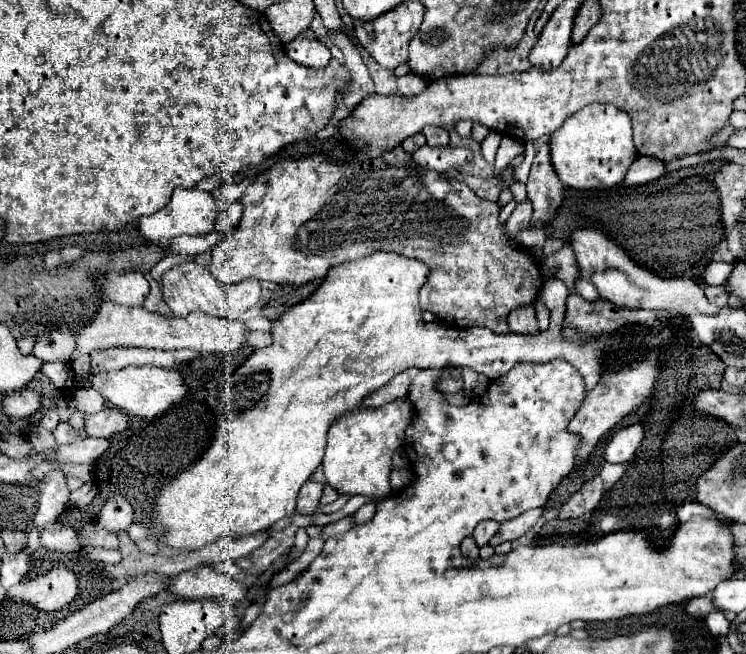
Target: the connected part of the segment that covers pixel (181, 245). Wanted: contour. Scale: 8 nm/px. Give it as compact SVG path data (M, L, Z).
M208 232L202 236L178 236L174 240L170 240L168 252L170 254L198 254L198 252L206 252L212 250L220 238L224 238L224 234L218 232Z

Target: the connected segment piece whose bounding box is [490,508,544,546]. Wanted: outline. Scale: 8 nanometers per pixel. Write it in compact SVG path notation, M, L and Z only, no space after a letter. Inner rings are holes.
M536 508L536 510L528 510L528 512L524 512L520 518L502 522L498 534L490 540L490 546L498 546L498 544L502 544L502 542L518 540L520 536L524 536L524 534L536 524L536 520L542 516L542 512L544 512L544 508Z

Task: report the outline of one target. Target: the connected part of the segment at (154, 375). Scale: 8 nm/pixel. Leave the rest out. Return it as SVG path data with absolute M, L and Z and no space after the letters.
M128 366L116 372L102 372L94 376L94 388L104 396L106 402L110 402L116 408L126 410L132 416L138 418L160 418L162 414L170 412L174 406L182 404L182 400L188 394L188 386L178 370L168 370L168 368L158 368L158 366Z

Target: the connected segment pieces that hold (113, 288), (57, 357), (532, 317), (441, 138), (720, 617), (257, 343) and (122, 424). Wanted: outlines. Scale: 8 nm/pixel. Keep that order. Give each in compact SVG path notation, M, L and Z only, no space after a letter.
M126 272L126 274L106 274L100 278L100 290L110 300L124 306L142 306L148 298L150 286L142 272Z
M60 328L58 332L46 330L42 336L37 338L33 353L40 360L68 362L75 345L75 338L66 328Z
M522 306L520 310L512 310L512 314L508 314L508 326L512 332L520 334L539 332L534 306Z
M426 126L422 128L428 146L448 146L448 132L442 126Z
M710 612L706 616L706 626L714 636L726 636L728 634L728 626L730 622L726 620L726 616L722 612Z
M250 331L245 343L254 348L264 348L272 344L272 336L269 332Z
M102 410L98 414L92 414L86 418L86 434L94 438L108 438L116 432L122 432L128 424L128 414L120 410Z

